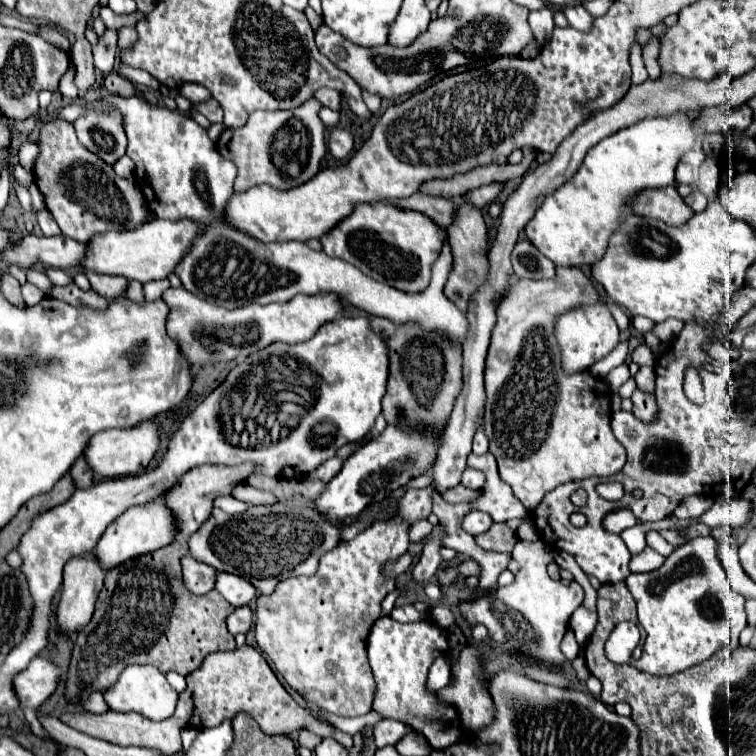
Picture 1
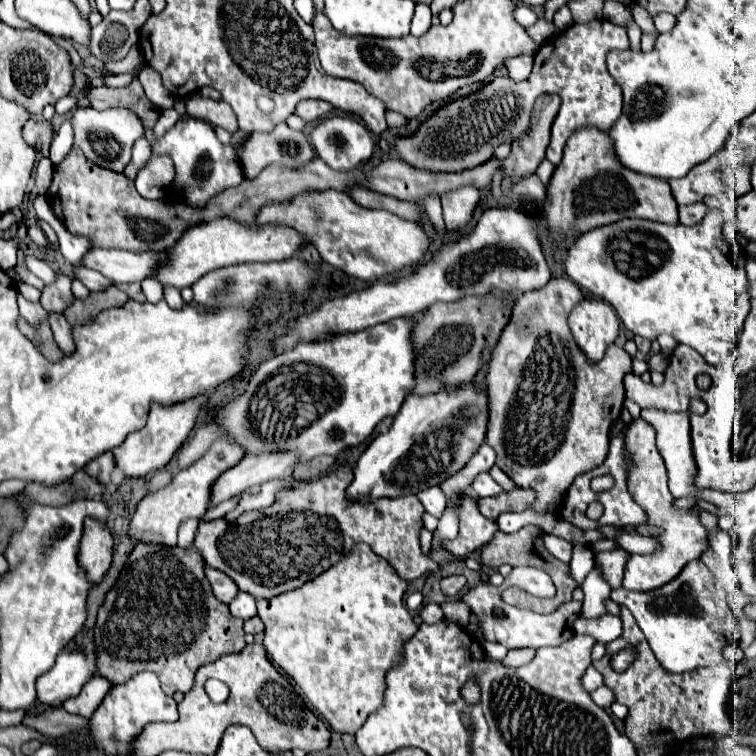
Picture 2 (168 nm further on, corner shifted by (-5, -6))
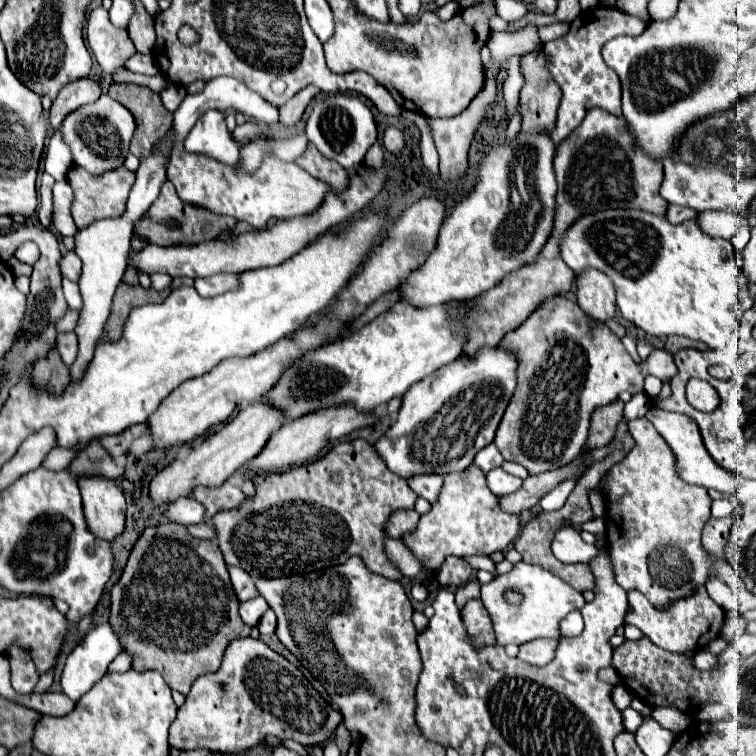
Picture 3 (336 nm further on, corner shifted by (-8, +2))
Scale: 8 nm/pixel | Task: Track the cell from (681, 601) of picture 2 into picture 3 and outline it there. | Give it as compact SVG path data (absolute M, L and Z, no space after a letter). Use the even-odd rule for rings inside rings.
M699 588L691 598L687 600L679 600L675 604L671 604L669 610L659 612L657 608L653 608L645 596L641 592L627 592L629 596L629 606L631 612L625 616L625 624L633 624L637 626L653 644L657 644L663 650L669 652L687 652L687 650L701 650L707 646L707 642L711 642L713 638L717 638L717 632L721 632L723 620L725 620L725 612L709 598L705 588Z

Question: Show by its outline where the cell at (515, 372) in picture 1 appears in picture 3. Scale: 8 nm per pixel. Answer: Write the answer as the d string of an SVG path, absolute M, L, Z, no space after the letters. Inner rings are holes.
M555 296L543 302L539 310L525 320L525 324L503 338L501 346L511 348L519 356L519 384L497 428L495 444L505 460L519 462L529 474L541 474L573 462L585 446L591 412L597 406L611 404L617 400L617 394L625 390L630 390L631 394L643 392L645 376L654 375L662 381L669 381L677 373L673 356L667 350L655 350L655 358L651 356L645 362L635 364L621 340L605 324L595 324L575 302L565 296Z

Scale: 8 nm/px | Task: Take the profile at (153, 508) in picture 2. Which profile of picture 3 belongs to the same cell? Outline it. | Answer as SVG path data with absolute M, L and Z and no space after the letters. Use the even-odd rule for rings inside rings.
M259 400L229 420L221 430L207 436L203 442L193 446L185 458L177 458L163 472L151 480L151 498L153 504L163 512L167 504L179 496L189 496L197 486L219 486L241 466L251 462L269 442L269 436L283 426L283 412L271 408L265 400Z

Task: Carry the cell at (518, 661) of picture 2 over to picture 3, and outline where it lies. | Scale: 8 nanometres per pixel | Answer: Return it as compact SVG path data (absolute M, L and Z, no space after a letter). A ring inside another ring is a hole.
M539 638L539 640L531 640L527 644L529 644L527 656L525 654L521 656L521 650L519 650L519 658L523 662L535 664L535 666L547 666L555 658L555 648L557 648L557 640L555 638ZM545 640L549 644L549 654L545 654Z

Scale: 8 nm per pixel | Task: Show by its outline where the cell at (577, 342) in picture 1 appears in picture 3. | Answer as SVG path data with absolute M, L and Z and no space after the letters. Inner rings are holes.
M587 268L577 274L577 304L595 322L615 316L615 286L599 270Z

